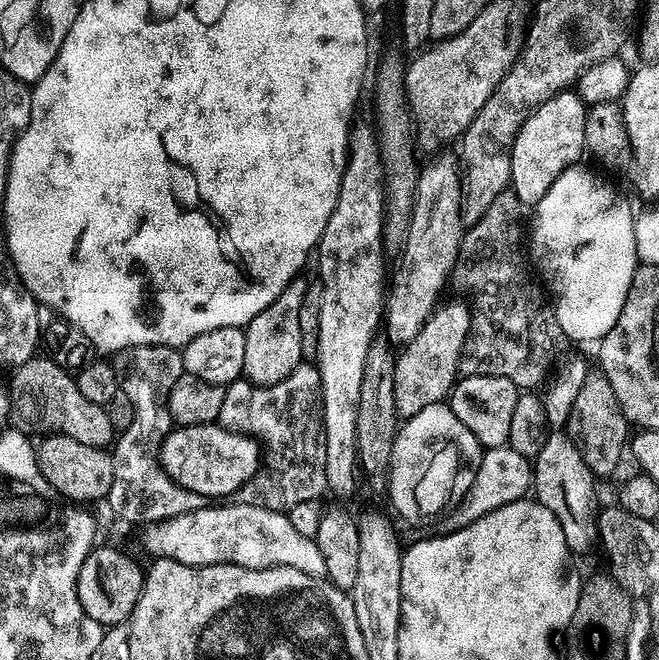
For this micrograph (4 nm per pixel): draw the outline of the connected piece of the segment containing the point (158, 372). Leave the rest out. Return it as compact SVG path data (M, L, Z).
M161 344L134 346L115 357L114 367L120 380L120 392L132 403L132 421L124 432L125 438L132 444L139 440L148 440L152 450L159 449L174 427L168 399L174 382L178 382L178 378L185 375L183 355L177 349Z

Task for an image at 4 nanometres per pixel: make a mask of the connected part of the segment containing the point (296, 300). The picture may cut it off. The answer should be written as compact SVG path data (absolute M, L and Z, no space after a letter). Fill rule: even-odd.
M297 278L289 282L286 290L266 306L244 328L246 362L243 375L255 384L278 383L305 359L302 354L302 329L298 326L298 310L304 301L309 281Z

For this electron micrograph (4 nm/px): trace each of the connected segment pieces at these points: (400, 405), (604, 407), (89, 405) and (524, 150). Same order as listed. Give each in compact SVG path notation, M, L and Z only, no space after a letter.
M452 300L449 304L441 303L436 311L429 316L422 330L414 339L409 341L403 348L404 353L399 353L395 359L396 370L394 372L394 398L396 399L396 411L401 417L407 418L418 414L418 410L426 410L426 406L447 401L452 387L456 385L460 372L460 358L464 354L464 344L472 329L472 311L467 304L460 300Z
M589 371L586 382L582 382L582 390L578 390L578 398L574 398L571 419L574 424L576 420L577 426L580 427L576 434L574 433L575 445L579 448L581 457L593 477L610 475L619 466L620 455L623 452L625 455L630 425L620 412L614 392L610 390L610 384L599 371Z
M37 354L15 369L10 383L10 408L29 429L41 428L44 434L59 434L82 442L82 446L107 449L112 440L109 409L98 402L89 402L78 390L73 373L58 366L47 355Z
M565 90L550 97L528 117L514 138L510 162L511 191L521 205L534 206L554 186L554 178L573 167L580 155L585 155L584 135L588 108L575 91Z

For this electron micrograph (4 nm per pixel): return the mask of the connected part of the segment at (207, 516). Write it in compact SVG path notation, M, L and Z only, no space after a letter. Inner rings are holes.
M220 502L217 508L197 506L192 512L147 525L143 532L144 548L149 557L182 562L186 566L290 566L294 570L302 570L302 574L326 577L326 565L322 563L322 554L315 539L298 534L287 514L260 502L232 503L236 502Z

